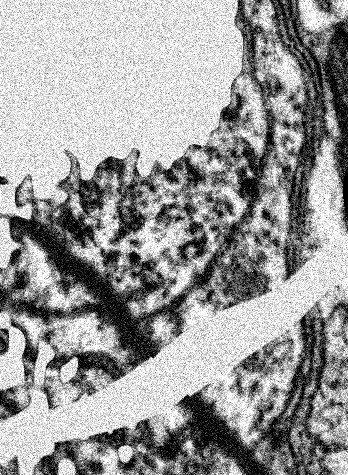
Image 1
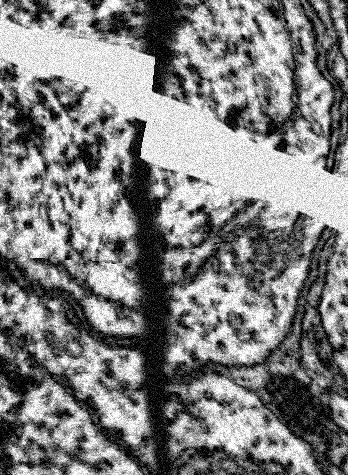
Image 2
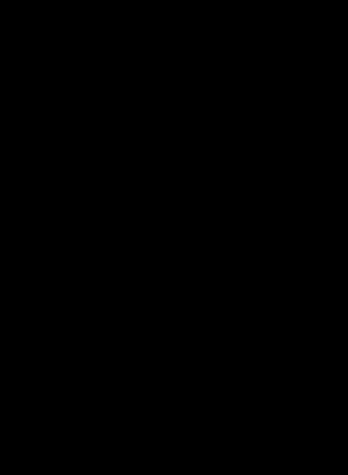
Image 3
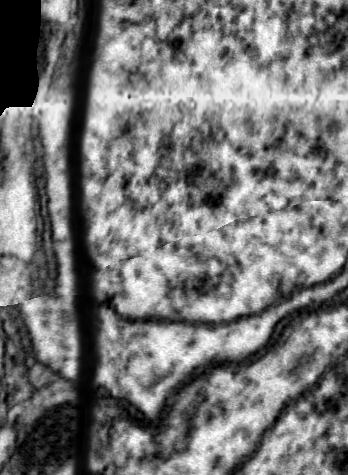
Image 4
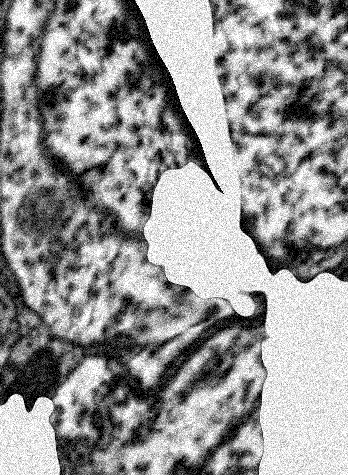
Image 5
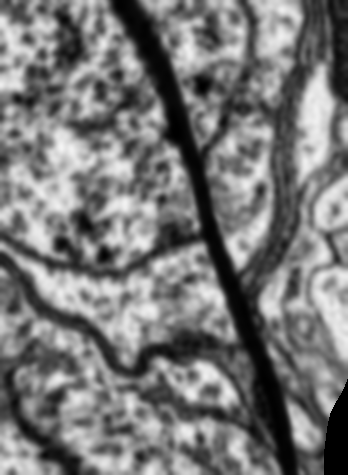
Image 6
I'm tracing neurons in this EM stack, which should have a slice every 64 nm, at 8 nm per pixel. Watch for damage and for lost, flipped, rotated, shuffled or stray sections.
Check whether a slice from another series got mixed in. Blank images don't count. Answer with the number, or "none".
none

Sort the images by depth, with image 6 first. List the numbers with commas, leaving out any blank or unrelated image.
6, 1, 5, 4, 2

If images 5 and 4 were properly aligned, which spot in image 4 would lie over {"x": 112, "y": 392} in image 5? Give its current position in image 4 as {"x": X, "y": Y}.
{"x": 115, "y": 424}

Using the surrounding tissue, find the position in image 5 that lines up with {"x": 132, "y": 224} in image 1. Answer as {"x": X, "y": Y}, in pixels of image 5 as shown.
{"x": 163, "y": 131}

